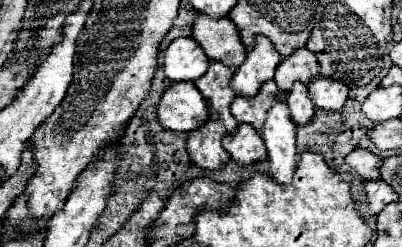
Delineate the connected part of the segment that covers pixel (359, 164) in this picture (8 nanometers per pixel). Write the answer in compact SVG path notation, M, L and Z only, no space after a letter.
M356 148L356 150L352 150L346 156L346 164L350 168L354 168L360 174L362 180L376 180L376 178L380 178L380 174L378 174L380 162L382 162L380 156L372 154L370 150L364 150L364 148Z

